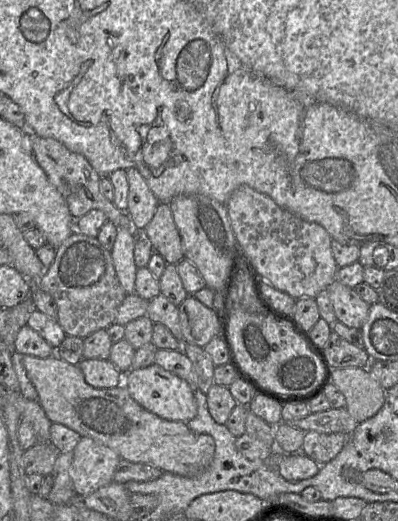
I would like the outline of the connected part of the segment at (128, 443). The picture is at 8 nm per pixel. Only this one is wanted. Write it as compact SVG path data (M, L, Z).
M55 354L48 358L22 355L22 363L37 391L38 401L52 423L65 425L81 437L102 443L116 452L120 459L151 465L184 477L202 473L212 462L215 442L210 435L194 433L184 422L168 421L144 409L130 396L123 383L113 388L94 388L85 381L78 365L69 364Z

